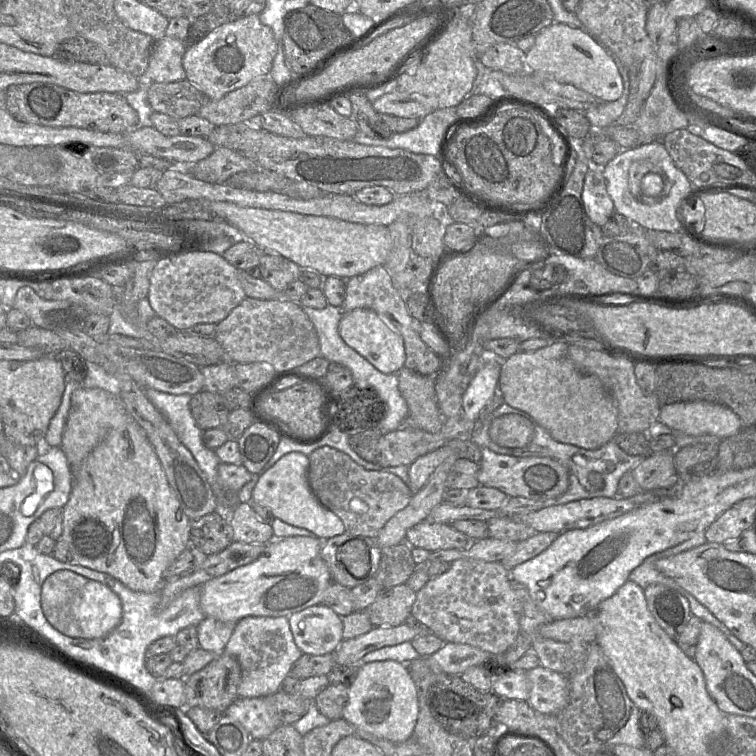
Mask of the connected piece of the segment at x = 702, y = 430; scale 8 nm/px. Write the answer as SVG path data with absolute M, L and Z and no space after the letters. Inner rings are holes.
M705 400L676 402L664 405L660 409L658 420L669 428L690 436L710 435L719 439L732 437L743 428L742 421L729 407Z

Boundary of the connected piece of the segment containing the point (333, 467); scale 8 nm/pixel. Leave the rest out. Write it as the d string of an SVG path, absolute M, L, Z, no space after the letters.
M329 446L317 448L309 456L308 482L319 502L343 522L351 534L376 539L380 530L410 502L413 492L397 475L367 470L347 454Z

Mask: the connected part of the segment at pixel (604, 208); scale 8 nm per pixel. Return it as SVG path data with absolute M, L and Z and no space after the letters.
M590 164L590 168L585 175L582 191L582 200L586 212L599 227L602 227L615 212L613 200L607 192L602 167Z

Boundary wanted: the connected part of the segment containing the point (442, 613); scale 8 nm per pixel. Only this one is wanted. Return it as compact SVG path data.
M460 558L451 563L445 573L429 579L416 593L410 616L423 623L427 631L445 643L468 644L494 655L505 654L520 634L522 600L511 586L510 571L502 562L486 562L473 558Z

